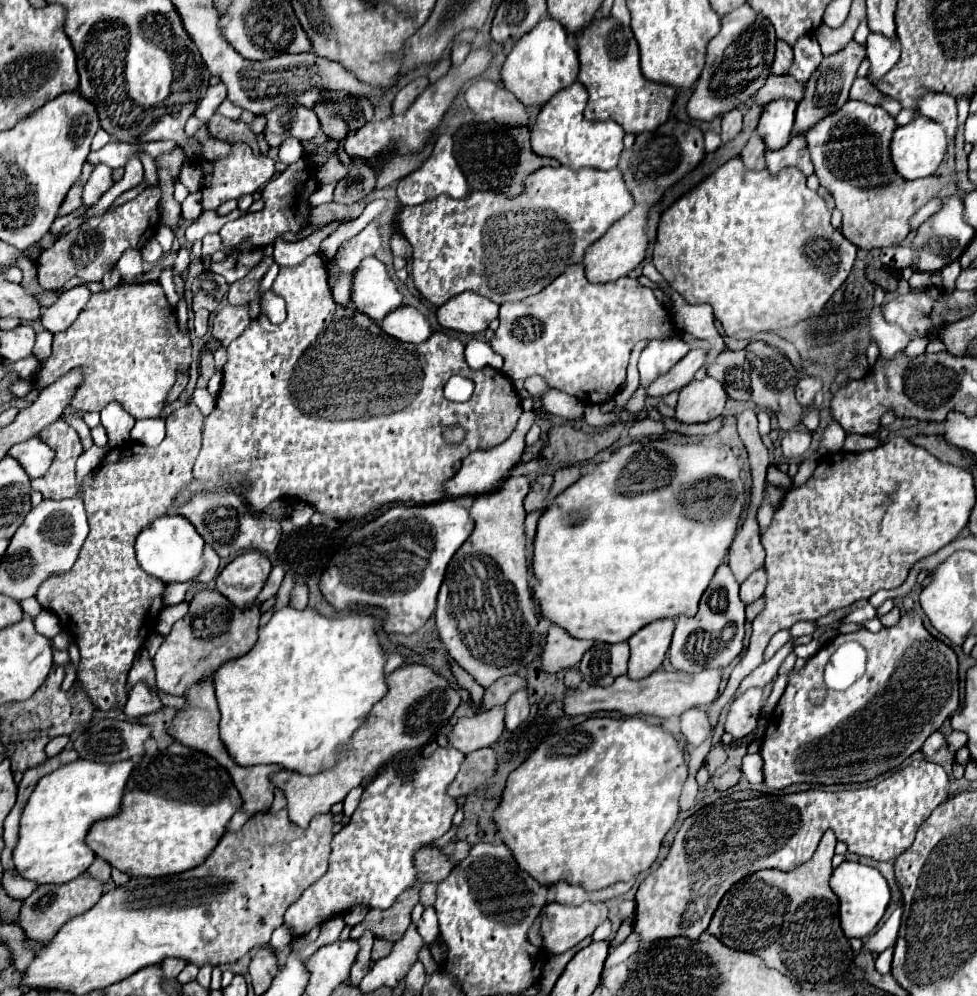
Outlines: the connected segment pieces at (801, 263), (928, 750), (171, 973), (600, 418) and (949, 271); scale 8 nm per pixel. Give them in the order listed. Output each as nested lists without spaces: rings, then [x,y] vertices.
[[[739,157],[721,165],[697,189],[693,189],[689,195],[683,195],[681,199],[677,199],[661,215],[657,239],[655,239],[655,247],[653,247],[653,265],[669,281],[673,291],[677,291],[687,303],[693,303],[693,305],[709,303],[713,307],[715,319],[719,319],[723,323],[725,335],[733,337],[733,339],[747,339],[759,331],[779,331],[785,327],[793,327],[793,325],[805,321],[807,317],[821,313],[825,303],[835,295],[835,291],[849,277],[853,263],[855,263],[855,257],[857,257],[857,247],[851,241],[847,241],[839,229],[831,227],[831,211],[827,209],[823,197],[805,185],[805,175],[799,169],[787,167],[787,169],[781,169],[777,175],[771,175],[767,169],[765,171],[749,171],[743,167]]]
[[[937,731],[937,733],[931,733],[931,737],[925,741],[925,745],[921,747],[921,751],[925,753],[925,757],[929,757],[929,755],[933,755],[935,751],[939,751],[939,747],[945,743],[945,735],[941,733],[941,731]]]
[[[165,959],[165,961],[161,963],[161,969],[163,969],[163,975],[165,975],[167,979],[173,979],[173,977],[177,977],[177,975],[181,973],[181,969],[183,969],[185,965],[187,965],[187,963],[181,961],[181,959]]]
[[[587,405],[584,411],[583,419],[590,426],[600,428],[618,422],[617,411],[611,413],[602,413],[599,405]]]
[[[953,261],[953,263],[949,263],[947,267],[941,269],[941,281],[943,281],[945,291],[953,291],[955,289],[955,279],[959,277],[959,273],[961,273],[959,261]]]

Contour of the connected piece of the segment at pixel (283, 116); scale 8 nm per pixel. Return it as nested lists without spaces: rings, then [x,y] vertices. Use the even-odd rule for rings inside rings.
[[[281,105],[281,109],[267,113],[265,137],[269,147],[279,147],[287,137],[311,141],[319,129],[315,111],[301,109],[301,105]]]

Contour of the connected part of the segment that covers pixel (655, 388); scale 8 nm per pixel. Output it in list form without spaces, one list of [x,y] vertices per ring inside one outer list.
[[[693,349],[689,351],[665,377],[659,377],[651,387],[649,395],[667,395],[671,391],[679,391],[685,385],[689,385],[695,377],[695,373],[701,369],[705,361],[705,349]]]

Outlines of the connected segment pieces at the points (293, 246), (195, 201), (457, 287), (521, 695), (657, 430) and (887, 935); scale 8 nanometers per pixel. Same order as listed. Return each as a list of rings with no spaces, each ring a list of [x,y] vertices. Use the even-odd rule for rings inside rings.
[[[333,221],[333,223],[325,225],[323,229],[319,229],[317,233],[313,233],[313,235],[295,242],[283,241],[281,237],[277,237],[277,241],[275,241],[275,253],[273,253],[275,263],[277,265],[301,264],[311,253],[319,251],[321,241],[327,235],[331,235],[337,227],[339,227],[339,221]]]
[[[189,193],[189,197],[181,203],[181,211],[183,211],[183,219],[187,221],[195,221],[201,215],[201,193]]]
[[[545,167],[529,177],[525,193],[517,197],[501,197],[499,193],[471,191],[465,201],[453,201],[451,197],[437,197],[437,201],[425,201],[415,207],[403,207],[399,223],[403,235],[413,247],[413,279],[419,293],[433,305],[443,305],[451,297],[473,289],[479,295],[495,303],[519,301],[539,293],[551,281],[565,273],[573,263],[581,263],[585,251],[605,235],[605,231],[633,209],[633,197],[621,177],[619,169],[579,169]],[[475,239],[479,247],[479,261],[475,271]]]
[[[521,689],[517,691],[507,703],[507,715],[505,715],[505,725],[507,731],[515,731],[527,717],[529,717],[529,701],[527,701],[527,691]]]
[[[645,417],[641,421],[635,421],[629,429],[629,435],[633,439],[639,439],[639,437],[647,437],[647,435],[663,435],[667,429],[665,429],[665,423],[663,421],[655,421],[651,417]]]
[[[897,907],[891,917],[883,923],[883,927],[869,937],[869,941],[863,943],[863,951],[871,951],[875,955],[883,953],[885,949],[895,947],[897,943],[897,935],[899,935],[899,927],[901,927],[901,915],[903,915],[903,907]]]

